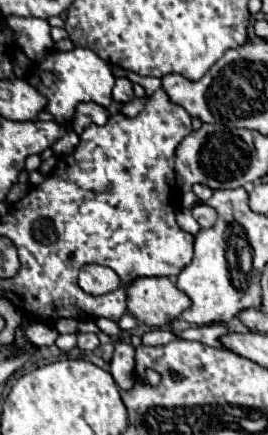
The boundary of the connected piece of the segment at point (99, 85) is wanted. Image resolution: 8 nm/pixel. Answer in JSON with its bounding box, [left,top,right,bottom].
[28,48,114,126]

